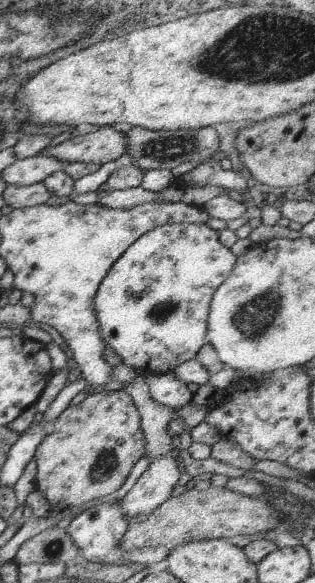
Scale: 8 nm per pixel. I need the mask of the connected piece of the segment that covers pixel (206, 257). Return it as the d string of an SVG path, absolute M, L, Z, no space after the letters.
M164 224L163 226L158 226L146 232L139 240L135 240L135 242L123 252L123 256L119 256L119 260L111 266L111 270L107 272L107 276L105 276L103 282L101 282L99 288L97 288L93 306L100 331L107 345L123 358L123 366L134 366L137 370L142 370L142 373L146 376L153 376L153 374L159 373L167 374L168 372L173 372L180 364L195 359L200 349L207 344L207 321L209 320L209 307L211 300L213 300L213 294L215 294L215 290L227 280L227 276L231 274L231 270L233 270L234 264L238 259L238 257L231 252L231 248L224 246L220 242L220 234L221 232L219 232L219 230L213 230L206 224Z

